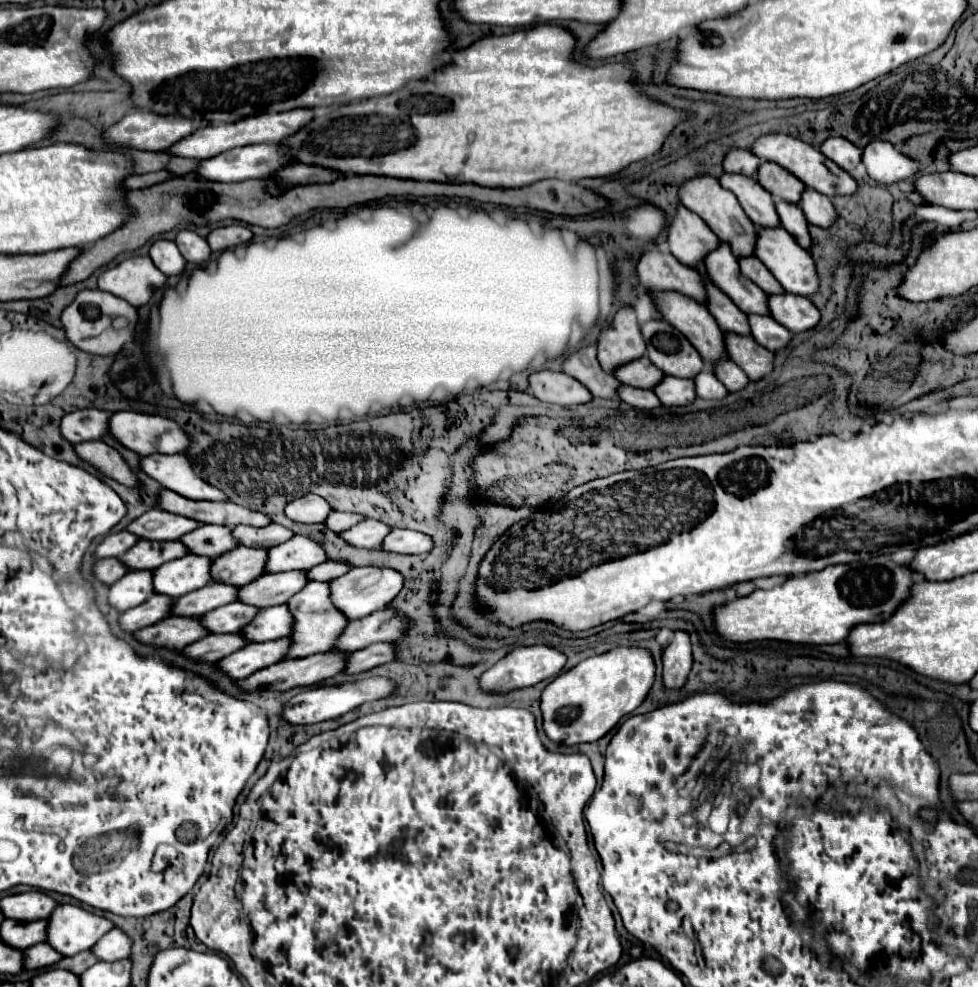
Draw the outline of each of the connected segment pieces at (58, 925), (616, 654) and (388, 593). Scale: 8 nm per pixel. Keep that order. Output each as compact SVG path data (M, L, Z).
M75 904L57 906L47 926L47 942L65 956L91 950L115 924Z
M617 646L605 654L591 656L575 668L561 672L543 690L543 728L553 742L565 742L567 746L599 740L645 700L653 682L655 660L647 648Z
M359 566L351 568L347 574L331 580L331 598L335 598L335 606L343 610L351 620L369 616L377 610L383 610L387 604L395 600L395 596L401 592L403 586L403 574L393 568L377 568L377 566Z

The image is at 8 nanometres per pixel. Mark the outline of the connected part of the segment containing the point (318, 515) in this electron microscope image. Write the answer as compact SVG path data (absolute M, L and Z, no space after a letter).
M305 494L293 502L289 502L285 506L285 514L295 520L295 522L305 522L305 524L313 524L313 522L325 522L325 518L329 516L333 508L329 506L329 502L323 496L317 494Z

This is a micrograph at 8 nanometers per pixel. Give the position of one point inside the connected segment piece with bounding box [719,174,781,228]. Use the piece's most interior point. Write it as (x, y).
(758, 204)

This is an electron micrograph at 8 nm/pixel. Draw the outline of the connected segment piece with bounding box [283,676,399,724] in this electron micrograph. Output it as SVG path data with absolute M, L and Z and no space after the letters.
M371 676L371 678L365 678L365 680L343 682L339 686L305 688L285 704L283 718L291 724L315 724L315 722L321 722L321 720L333 720L333 718L339 718L339 716L355 710L357 706L361 706L365 702L373 702L373 700L381 700L381 698L391 696L397 686L399 686L399 682L395 682L393 678Z

